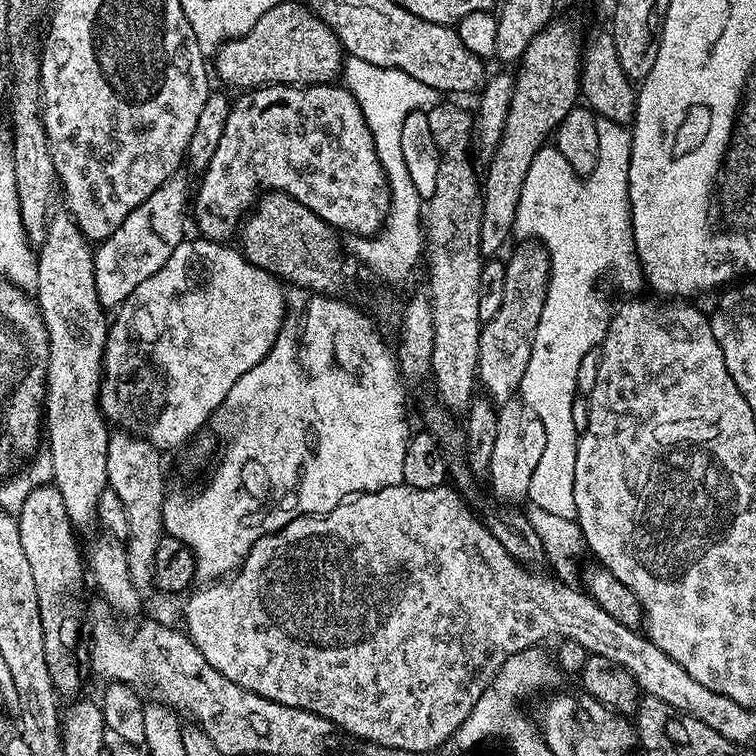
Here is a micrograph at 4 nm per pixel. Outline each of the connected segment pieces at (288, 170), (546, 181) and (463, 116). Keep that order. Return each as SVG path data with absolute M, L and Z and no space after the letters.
M317 84L316 107L316 121L313 122L316 125L316 156L294 152L288 160L284 154L282 162L278 158L274 160L274 154L258 152L260 146L268 146L266 120L256 122L258 114L242 112L242 108L232 104L218 149L210 166L201 173L200 184L194 192L196 228L203 239L228 242L232 235L235 237L246 213L257 203L256 192L260 189L289 195L333 229L353 232L352 236L356 238L372 238L385 227L391 190L358 102L341 85Z
M545 145L540 148L538 154L535 156L534 161L530 164L530 171L526 174L526 184L523 190L526 193L524 197L519 200L518 212L515 215L515 226L513 228L513 235L518 238L528 238L530 240L538 240L542 242L543 249L548 253L551 262L551 275L548 282L548 293L545 295L545 306L542 310L541 320L538 322L537 330L533 334L532 340L532 353L530 354L529 365L526 368L525 376L521 380L518 389L519 399L522 401L523 407L529 410L540 420L542 430L544 432L545 443L540 446L541 460L537 464L537 473L529 486L527 499L533 506L538 506L542 510L551 515L566 516L574 518L577 514L577 507L574 503L574 463L577 457L577 442L579 440L578 424L576 428L576 420L574 418L574 402L576 400L576 383L580 380L580 370L585 367L588 360L588 351L592 347L595 349L601 343L602 332L601 329L594 326L592 317L590 316L590 296L596 279L602 272L607 273L613 268L625 267L631 260L633 260L633 251L636 249L636 243L633 242L633 222L632 222L632 207L629 202L629 172L627 164L629 156L632 152L612 152L612 172L604 172L604 168L595 168L587 180L577 175L570 162L566 161L560 151L553 145Z
M436 106L428 112L434 142L440 151L437 189L426 200L422 208L423 234L426 241L426 262L428 260L428 290L426 296L431 303L433 314L433 356L430 380L436 383L439 403L453 413L463 413L473 403L472 391L478 388L477 368L479 366L479 336L482 321L479 318L480 270L480 215L482 203L482 184L468 161L468 147L474 140L474 120L460 108Z

